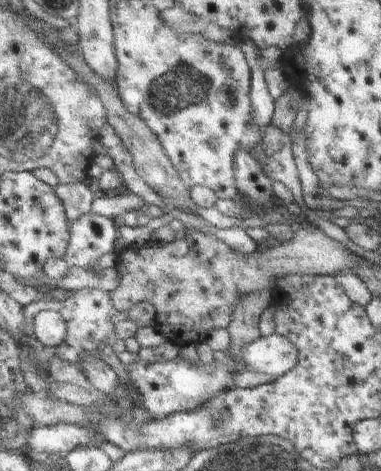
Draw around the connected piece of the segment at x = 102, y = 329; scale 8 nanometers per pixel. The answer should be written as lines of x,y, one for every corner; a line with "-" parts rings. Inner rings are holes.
83,288
75,291
66,300
41,300
40,302
33,302
31,305
24,306
25,311
25,343
29,347
29,351
35,353
35,361
39,363
31,363
31,355
27,355
23,349
19,349
19,356
22,363
22,370
25,373
36,373
41,367
48,367
51,359
58,357
72,366
81,370
81,363
89,357
101,359
101,351
105,344
110,344
111,335
115,333
115,324
111,319
115,315
116,309
114,303
111,301
109,291
100,290
99,288
-
55,310
61,313
67,322
67,337
61,345
57,347
47,347
39,341
39,337
35,335
35,327
33,322
35,317
42,311

